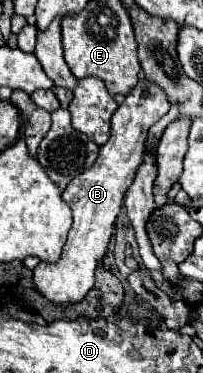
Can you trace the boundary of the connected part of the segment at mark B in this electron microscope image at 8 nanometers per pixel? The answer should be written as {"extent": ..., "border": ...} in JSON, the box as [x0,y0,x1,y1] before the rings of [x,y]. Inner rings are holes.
{"extent":[32,81,170,305],"border":[[[140,81],[130,95],[126,95],[124,103],[116,109],[112,115],[112,129],[106,145],[100,147],[96,163],[86,169],[82,175],[74,177],[68,187],[62,193],[62,199],[72,209],[72,229],[68,233],[62,257],[58,263],[40,263],[32,271],[32,283],[44,299],[56,305],[66,303],[78,303],[84,299],[84,295],[94,287],[96,283],[96,269],[104,261],[110,245],[110,237],[114,233],[114,221],[122,207],[122,197],[128,185],[134,179],[136,167],[142,163],[144,153],[144,141],[148,135],[148,129],[170,109],[170,103],[166,99],[166,93],[150,83]]]}

